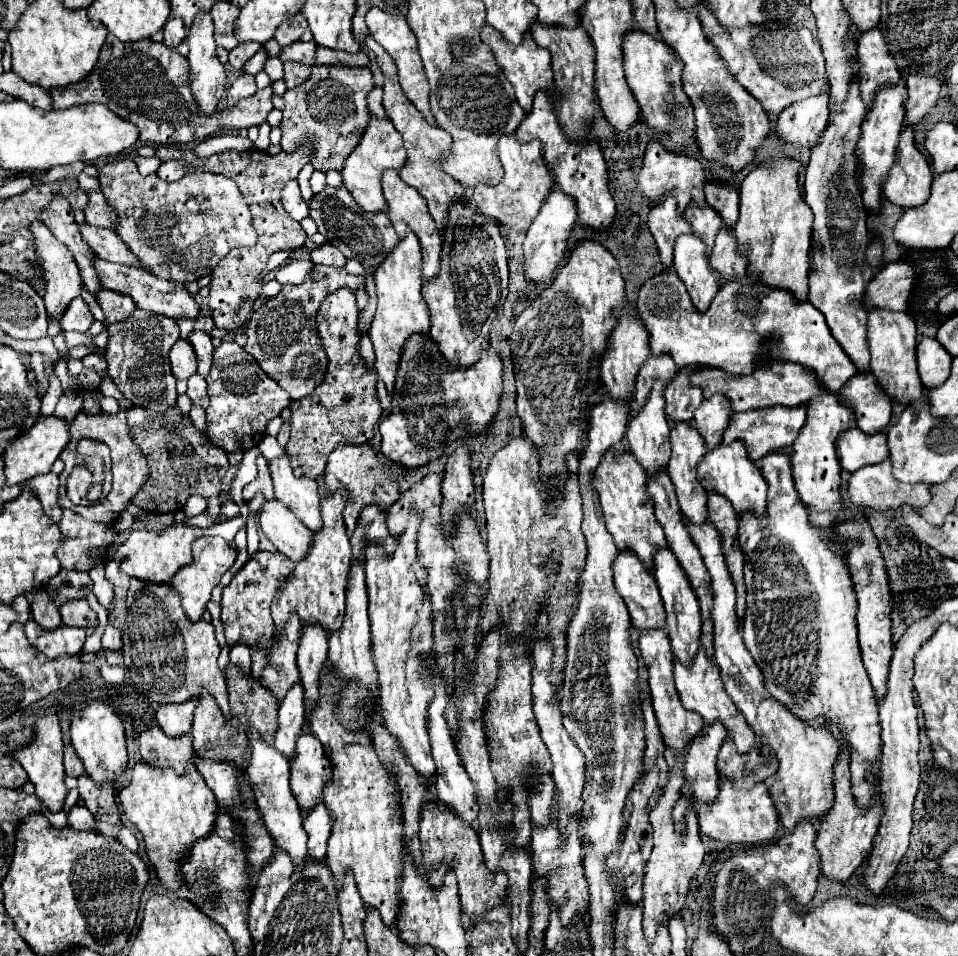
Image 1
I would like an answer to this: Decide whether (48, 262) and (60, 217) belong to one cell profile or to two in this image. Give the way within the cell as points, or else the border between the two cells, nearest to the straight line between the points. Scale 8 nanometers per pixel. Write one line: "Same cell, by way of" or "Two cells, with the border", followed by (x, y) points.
Two cells, with the border (40, 219), (44, 219), (47, 228), (51, 230), (53, 236), (59, 242), (65, 244), (71, 251), (83, 282)

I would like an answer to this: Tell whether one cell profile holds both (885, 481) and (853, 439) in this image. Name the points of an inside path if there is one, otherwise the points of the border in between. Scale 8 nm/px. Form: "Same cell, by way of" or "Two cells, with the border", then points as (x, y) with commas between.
Two cells, with the border (850, 473), (855, 473), (857, 470), (859, 470), (859, 468), (863, 468), (863, 466), (878, 464), (883, 462), (883, 460), (889, 459)

